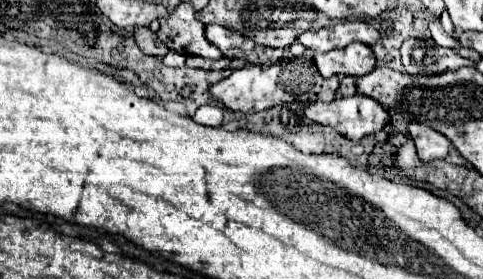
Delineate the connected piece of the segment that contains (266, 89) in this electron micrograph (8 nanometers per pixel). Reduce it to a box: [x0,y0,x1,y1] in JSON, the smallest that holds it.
[209,65,281,113]

